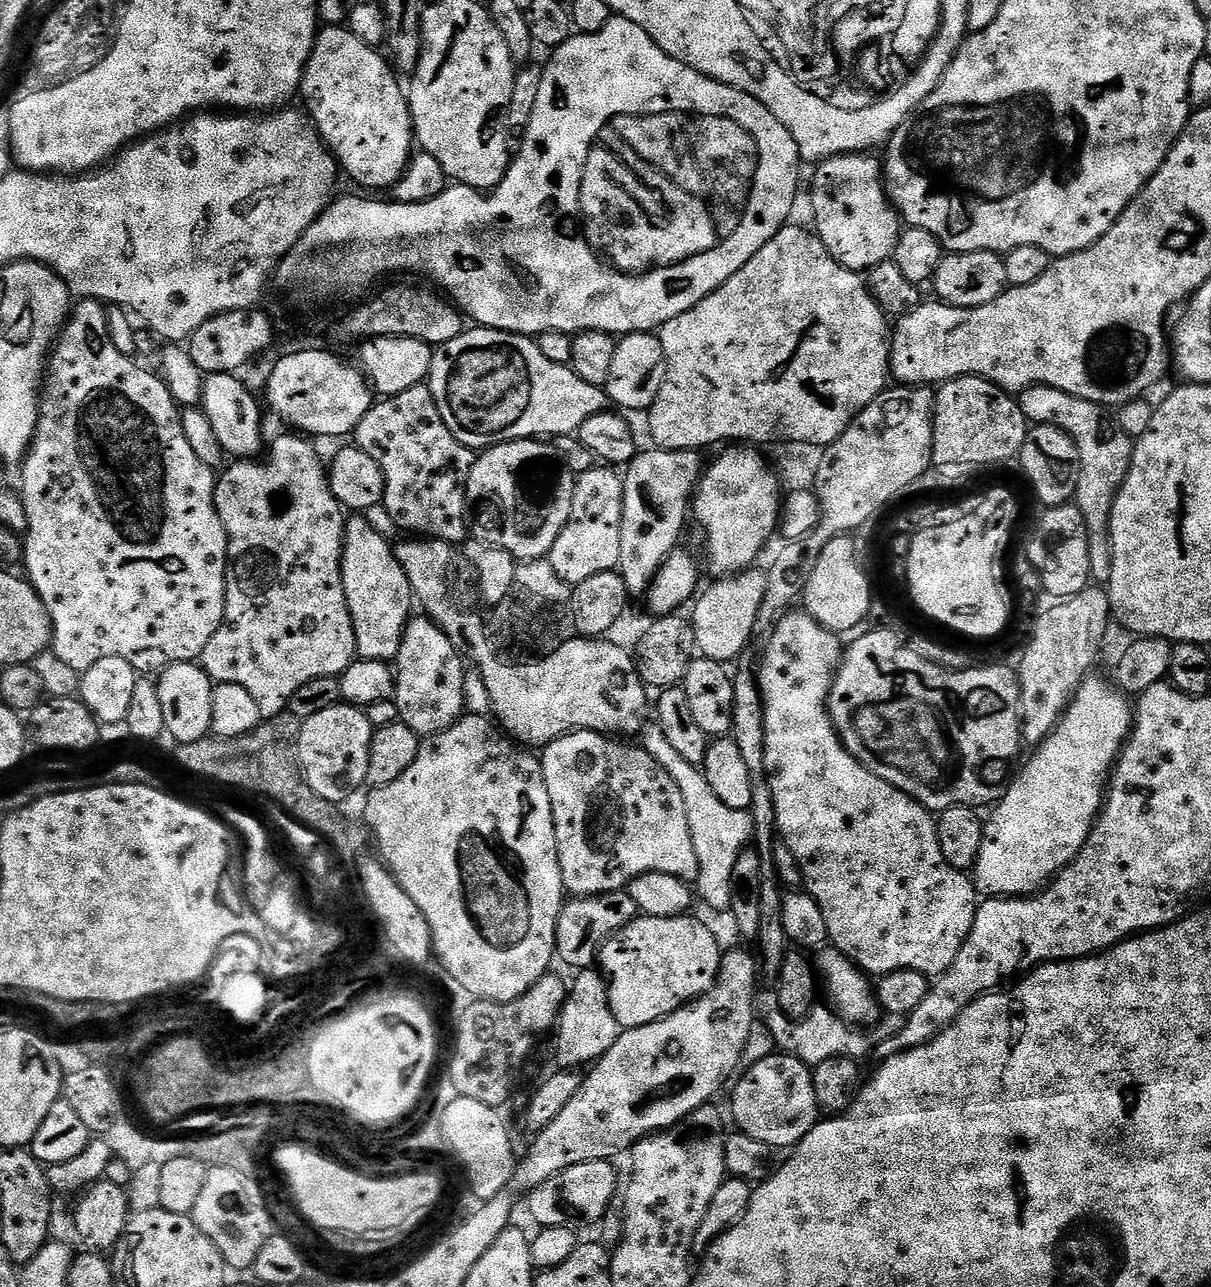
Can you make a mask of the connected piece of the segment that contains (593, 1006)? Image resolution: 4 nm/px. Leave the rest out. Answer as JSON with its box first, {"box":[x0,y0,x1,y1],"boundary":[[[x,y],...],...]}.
{"box":[556,967,621,1070],"boundary":[[[595,967],[577,971],[570,980],[568,996],[564,999],[564,1007],[560,1010],[560,1019],[556,1021],[556,1060],[561,1069],[576,1070],[585,1064],[591,1066],[600,1060],[614,1042],[618,1042],[621,1034],[620,1024],[614,1018],[614,1010],[610,1010],[608,997],[608,981]]]}

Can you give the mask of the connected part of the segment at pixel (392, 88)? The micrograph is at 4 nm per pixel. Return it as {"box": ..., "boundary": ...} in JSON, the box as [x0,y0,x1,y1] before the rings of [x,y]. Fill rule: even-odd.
{"box":[300,27,414,190],"boundary":[[[321,27],[300,92],[311,123],[337,165],[364,188],[388,190],[400,181],[414,155],[414,133],[405,89],[396,81],[393,65],[380,54],[347,27]]]}

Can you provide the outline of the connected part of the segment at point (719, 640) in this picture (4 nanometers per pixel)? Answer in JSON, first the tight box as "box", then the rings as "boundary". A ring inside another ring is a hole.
{"box":[690,566,768,666],"boundary":[[[753,566],[712,583],[716,584],[710,585],[705,592],[703,589],[691,605],[690,619],[694,626],[696,651],[703,659],[716,660],[728,666],[731,660],[738,659],[747,650],[748,643],[754,637],[758,610],[768,589],[768,573],[763,567]]]}

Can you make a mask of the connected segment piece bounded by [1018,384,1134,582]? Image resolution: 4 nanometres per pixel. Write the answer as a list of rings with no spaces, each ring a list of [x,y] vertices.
[[[1036,384],[1019,393],[1018,403],[1022,414],[1033,425],[1053,424],[1074,442],[1080,455],[1080,471],[1076,474],[1074,503],[1086,522],[1090,574],[1096,582],[1106,582],[1112,569],[1112,546],[1108,542],[1108,526],[1112,503],[1132,461],[1133,437],[1127,436],[1111,415],[1107,416],[1105,405],[1086,402],[1066,394],[1066,390],[1054,390],[1045,384]]]

